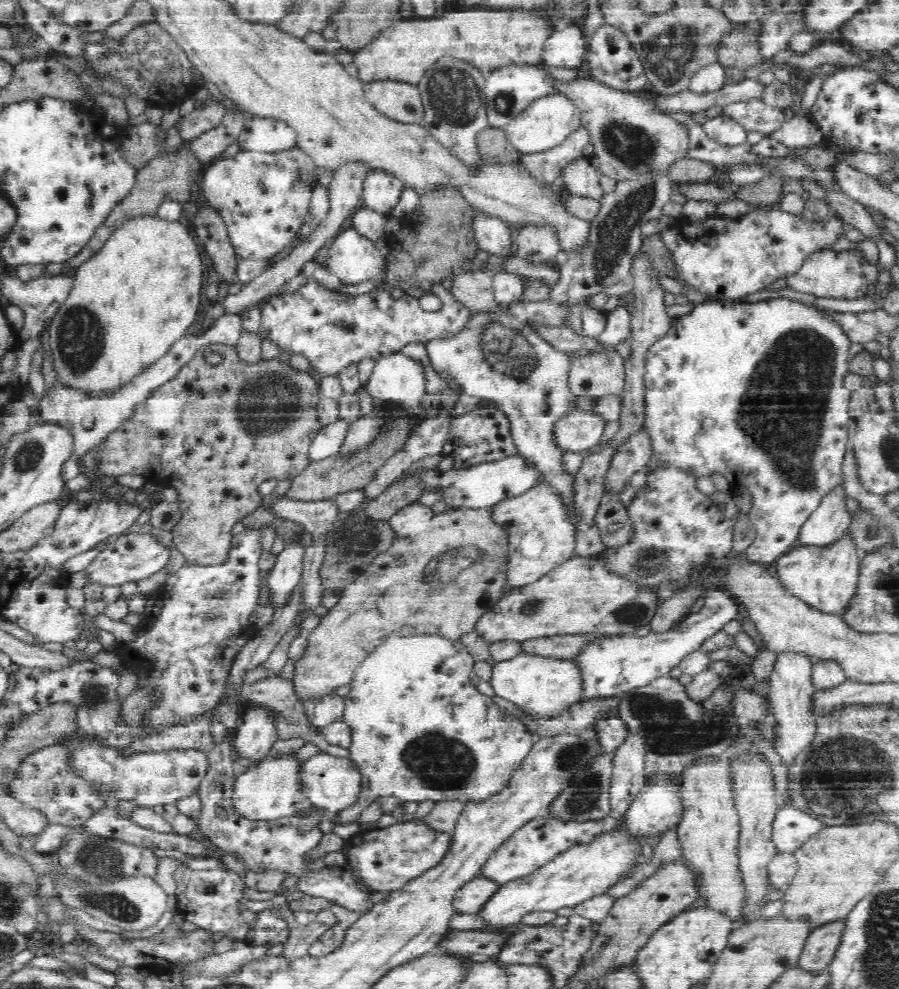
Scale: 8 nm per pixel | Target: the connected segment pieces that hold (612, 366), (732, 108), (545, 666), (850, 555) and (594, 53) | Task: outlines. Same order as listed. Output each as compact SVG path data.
M618 353L576 358L571 362L567 385L574 397L600 400L612 395L622 400L625 389L624 359Z
M761 98L729 104L718 115L734 121L748 132L761 132L763 135L771 135L782 128L790 117L786 112L766 105Z
M518 654L512 660L496 661L489 680L494 694L529 714L532 719L558 716L564 708L580 701L580 675L572 661Z
M843 536L828 550L811 550L798 548L789 551L774 563L772 569L776 576L786 585L786 590L806 603L806 606L823 615L844 619L849 608L856 602L857 586L862 560L856 552L855 544Z
M606 24L598 27L590 42L587 43L580 71L589 79L624 93L642 94L650 87L642 61L626 33Z

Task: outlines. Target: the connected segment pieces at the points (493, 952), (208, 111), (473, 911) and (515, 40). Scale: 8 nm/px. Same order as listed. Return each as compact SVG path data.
M454 931L440 939L437 946L448 953L496 956L502 946L502 935Z
M213 99L207 107L197 108L183 118L178 126L178 134L184 145L190 144L205 132L219 127L226 116L224 107Z
M475 879L460 888L452 902L454 912L463 915L478 915L492 902L492 898L498 894L499 887L488 880Z
M548 8L447 10L435 19L396 20L361 51L356 51L353 64L358 69L358 82L394 82L418 85L425 73L443 56L467 60L480 69L500 69L511 65L538 65L543 48L556 27L554 13Z

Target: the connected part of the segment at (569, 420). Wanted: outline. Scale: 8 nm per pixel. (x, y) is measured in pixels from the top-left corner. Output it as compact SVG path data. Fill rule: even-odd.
M574 410L567 416L554 422L550 436L562 452L586 452L594 448L600 438L605 424L592 412Z

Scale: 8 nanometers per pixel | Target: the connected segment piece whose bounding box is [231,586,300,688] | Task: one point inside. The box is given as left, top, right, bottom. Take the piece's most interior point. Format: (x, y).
(254, 651)

